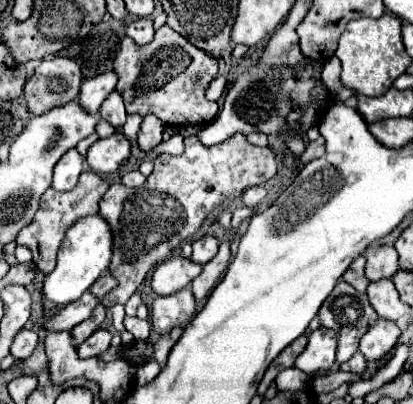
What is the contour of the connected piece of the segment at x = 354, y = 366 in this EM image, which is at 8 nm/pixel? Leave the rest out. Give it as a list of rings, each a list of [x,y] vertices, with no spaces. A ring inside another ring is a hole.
[[[360,351],[350,361],[340,365],[340,371],[350,371],[350,373],[356,373],[356,375],[362,375],[364,369],[366,369],[366,359],[364,359],[364,355]]]

